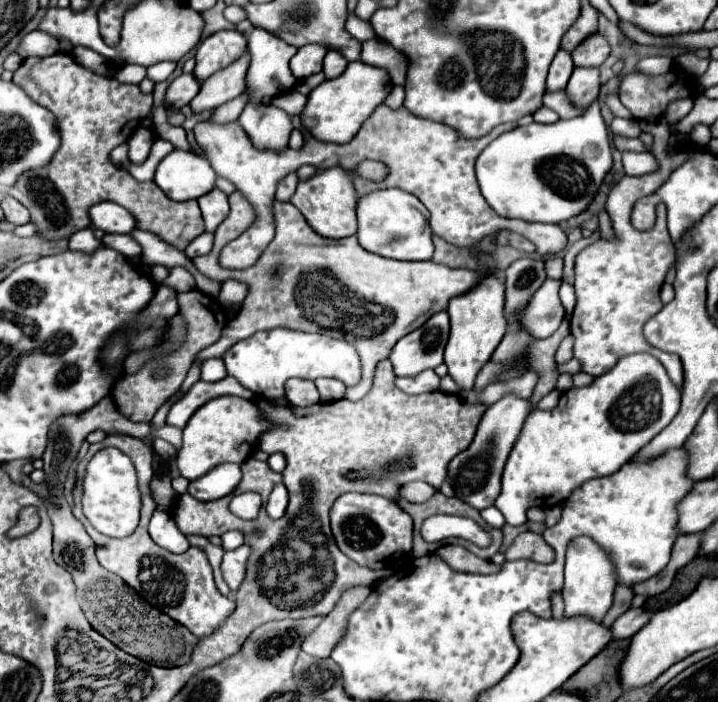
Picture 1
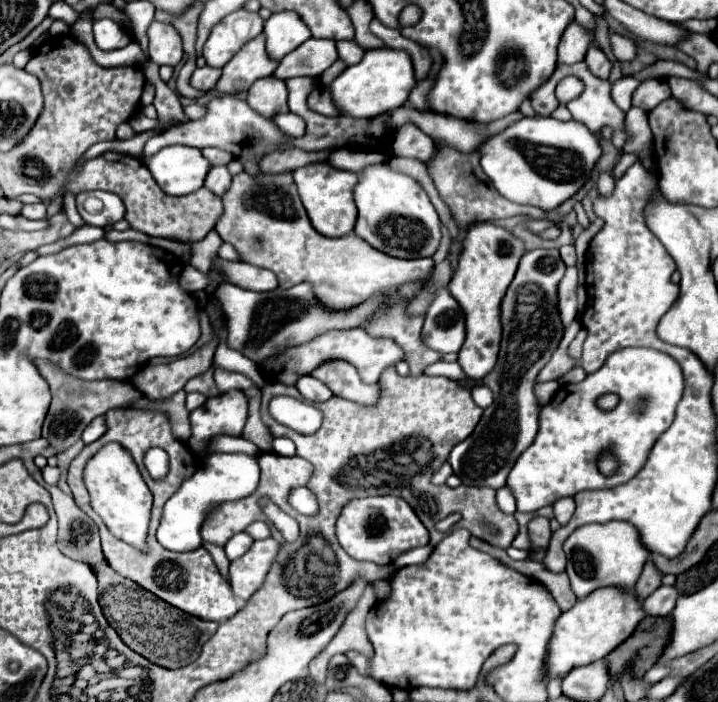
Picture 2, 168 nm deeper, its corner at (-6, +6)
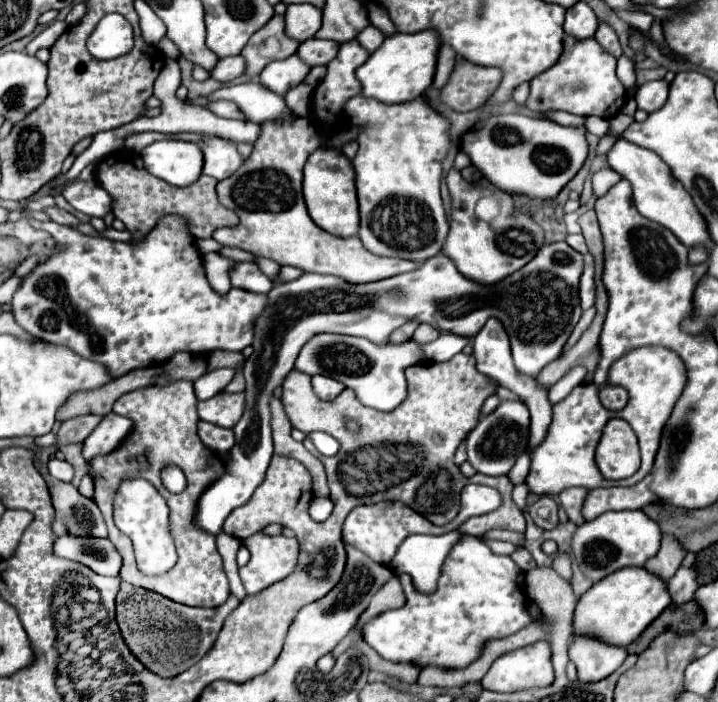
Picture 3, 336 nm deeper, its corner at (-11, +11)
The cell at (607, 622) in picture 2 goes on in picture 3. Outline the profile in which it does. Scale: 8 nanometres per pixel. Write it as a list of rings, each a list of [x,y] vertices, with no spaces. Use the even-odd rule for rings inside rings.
[[[623,568],[623,572],[613,572],[607,580],[599,580],[593,584],[577,602],[573,632],[601,636],[617,646],[631,644],[645,628],[651,624],[667,606],[671,604],[671,594],[667,592],[667,584],[659,580],[653,572],[645,568]]]

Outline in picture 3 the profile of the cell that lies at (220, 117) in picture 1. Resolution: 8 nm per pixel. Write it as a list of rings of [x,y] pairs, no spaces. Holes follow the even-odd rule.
[[[309,38],[301,42],[297,54],[309,64],[309,66],[319,66],[319,64],[329,64],[337,56],[339,44],[335,40],[319,40],[319,38]]]

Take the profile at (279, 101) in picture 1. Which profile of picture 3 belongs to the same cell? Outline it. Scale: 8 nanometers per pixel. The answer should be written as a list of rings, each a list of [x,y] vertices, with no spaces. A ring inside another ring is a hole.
[[[421,94],[407,104],[383,104],[373,98],[355,96],[345,104],[345,116],[351,120],[351,124],[359,126],[359,152],[353,158],[353,168],[361,214],[359,238],[363,246],[379,256],[393,256],[413,262],[425,262],[431,256],[439,254],[449,232],[439,194],[443,180],[441,164],[451,148],[449,120],[431,106],[427,94]]]

